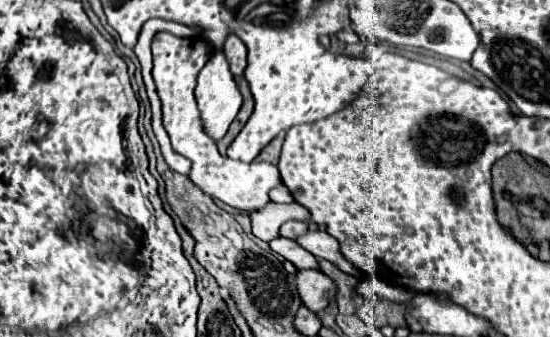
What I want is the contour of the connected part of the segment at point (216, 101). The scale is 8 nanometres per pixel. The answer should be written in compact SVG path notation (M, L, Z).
M215 51L213 57L207 61L207 65L201 69L201 73L197 77L195 97L197 97L199 111L201 111L203 129L207 131L207 135L211 135L211 139L221 141L225 137L229 125L233 123L235 115L239 113L239 107L241 107L241 93L233 81L233 75L229 71L229 63L221 51Z

